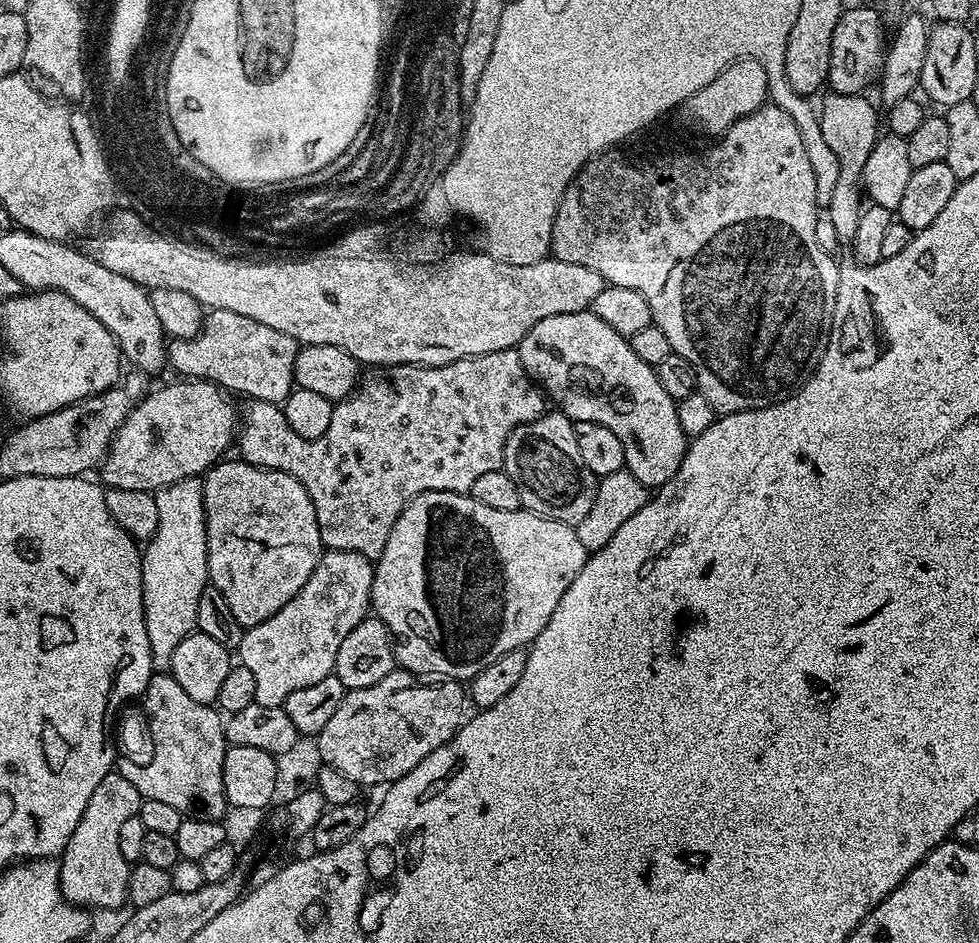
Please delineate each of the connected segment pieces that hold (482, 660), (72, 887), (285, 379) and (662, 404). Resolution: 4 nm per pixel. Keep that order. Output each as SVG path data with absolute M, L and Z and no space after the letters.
M423 492L404 507L402 514L398 514L380 559L375 561L370 608L375 619L382 621L392 635L396 663L401 669L404 667L406 671L413 672L416 678L447 678L468 682L474 674L478 674L478 670L486 670L494 658L502 658L502 654L510 654L510 650L527 649L538 638L538 634L542 634L542 626L550 622L550 614L554 614L558 602L562 602L562 594L566 594L570 582L574 582L582 570L585 559L584 547L582 542L578 542L578 534L573 525L527 510L494 510L494 506L482 506L482 502L463 492Z
M118 770L108 772L106 778L98 782L94 794L90 794L90 802L86 802L86 810L82 810L78 826L74 826L74 834L70 834L70 842L58 860L60 889L68 903L85 910L125 907L130 861L122 858L122 849L118 847L118 829L126 818L140 815L141 799L140 792L134 790L134 785L126 782Z
M213 308L205 315L204 326L197 336L169 343L168 364L181 372L181 377L211 380L229 393L245 392L248 400L283 405L294 387L297 351L297 342L290 334L270 330L270 326L262 326L262 322L246 318L246 314Z
M590 310L587 312L575 312L574 314L554 314L554 318L542 318L534 326L534 330L530 330L526 334L526 338L522 338L522 342L518 345L520 361L522 366L528 371L533 381L546 393L547 399L552 400L557 409L563 412L569 420L575 422L594 422L598 426L606 426L606 430L611 430L618 437L618 442L622 442L622 450L624 451L624 466L629 472L634 474L634 478L638 478L638 482L642 482L649 490L660 488L666 482L670 482L670 478L674 476L678 470L678 466L684 457L684 451L688 449L690 440L685 436L682 430L682 422L678 422L678 410L676 409L677 401L670 398L670 394L666 394L662 382L658 382L658 374L655 368L652 368L646 362L642 362L642 358L638 358L638 354L634 354L634 350L628 345L628 337L618 334L614 330L610 330L610 326L606 326L606 322L602 322L602 318L598 318Z

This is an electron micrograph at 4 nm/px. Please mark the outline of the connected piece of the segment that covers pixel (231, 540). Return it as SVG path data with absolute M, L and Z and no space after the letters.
M239 458L227 460L213 464L203 477L204 518L208 521L208 578L211 587L217 588L222 594L222 598L226 598L226 603L230 605L234 618L238 618L238 622L247 630L266 622L266 618L278 614L278 610L282 610L282 606L286 606L286 602L290 602L290 598L294 598L294 594L298 594L298 590L302 590L302 586L306 586L310 574L314 574L320 561L322 545L318 530L318 518L314 514L314 502L310 498L310 494L306 494L306 490L295 478L285 472L275 472L269 468L255 468L252 464L245 464Z

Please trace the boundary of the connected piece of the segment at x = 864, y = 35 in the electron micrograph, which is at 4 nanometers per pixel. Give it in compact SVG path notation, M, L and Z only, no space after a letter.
M845 7L844 13L838 18L838 26L834 26L834 38L830 42L830 70L828 71L827 87L838 94L859 96L865 91L868 83L875 81L882 71L884 53L886 51L886 32L880 25L880 16L872 8Z

